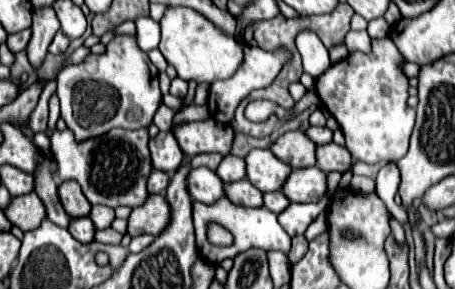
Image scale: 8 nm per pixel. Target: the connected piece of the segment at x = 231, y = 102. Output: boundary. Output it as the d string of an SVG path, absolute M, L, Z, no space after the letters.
M245 46L245 60L241 64L241 68L227 80L217 80L211 84L211 90L209 90L209 110L211 110L211 116L221 122L221 124L231 124L233 118L235 118L235 110L239 106L239 102L243 98L249 96L251 90L257 90L257 88L265 88L269 86L275 76L279 74L279 70L283 68L287 60L287 52L285 50L277 50L277 52L265 52L257 46Z

